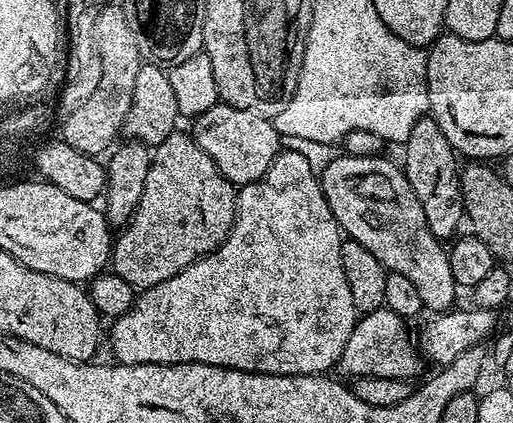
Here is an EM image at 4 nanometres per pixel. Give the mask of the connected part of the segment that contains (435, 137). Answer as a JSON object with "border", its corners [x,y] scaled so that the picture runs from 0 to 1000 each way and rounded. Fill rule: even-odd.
{"border":[[[842,277],[807,286],[803,314],[795,314],[791,326],[788,355],[791,355],[788,402],[795,418],[795,437],[803,437],[803,456],[811,456],[811,475],[819,475],[827,494],[834,541],[856,570],[875,567],[887,553],[883,546],[904,527],[901,449],[893,435],[895,369],[873,333],[873,324],[865,324],[865,305],[858,305],[858,296]]]}

